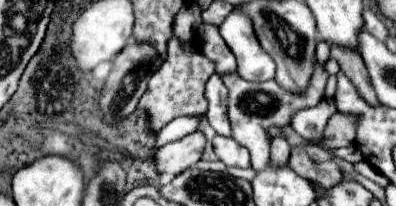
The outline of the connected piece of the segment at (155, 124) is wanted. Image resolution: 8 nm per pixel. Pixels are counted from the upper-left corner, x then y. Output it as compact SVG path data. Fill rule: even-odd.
M172 37L168 41L168 55L162 67L148 81L148 89L142 95L138 107L148 113L150 125L154 131L160 131L166 123L180 115L202 115L208 109L208 101L204 99L204 83L214 73L214 63L202 53L196 41L180 43L180 39Z

